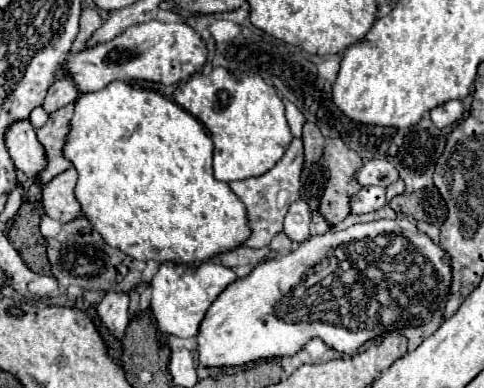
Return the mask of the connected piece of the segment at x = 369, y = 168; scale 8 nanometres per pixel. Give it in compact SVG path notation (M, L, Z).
M371 159L365 161L363 167L357 171L357 181L359 185L379 185L379 187L387 187L391 183L395 183L399 179L397 169L383 161L383 159Z

